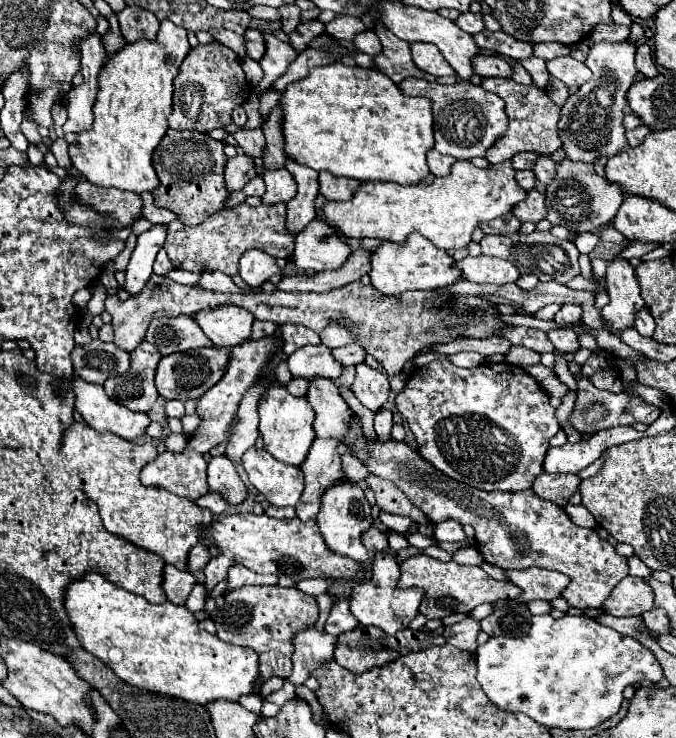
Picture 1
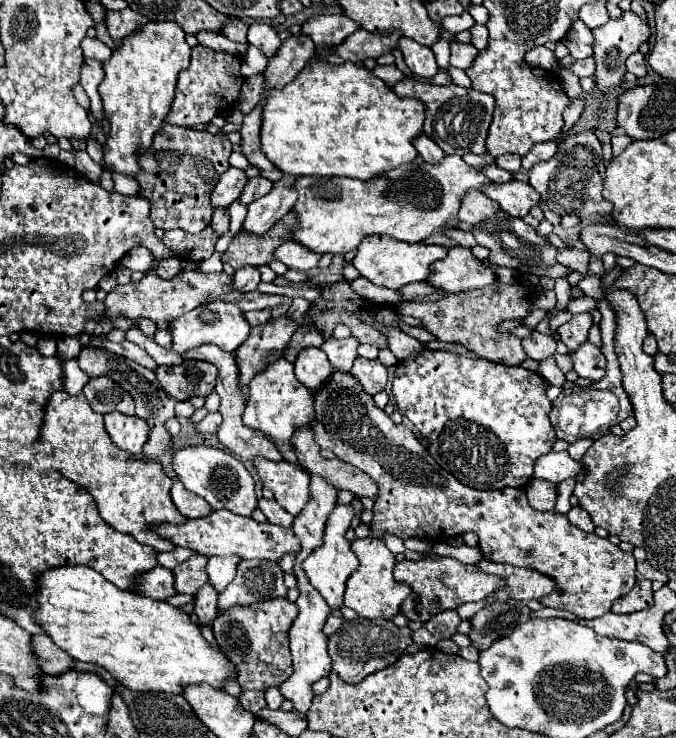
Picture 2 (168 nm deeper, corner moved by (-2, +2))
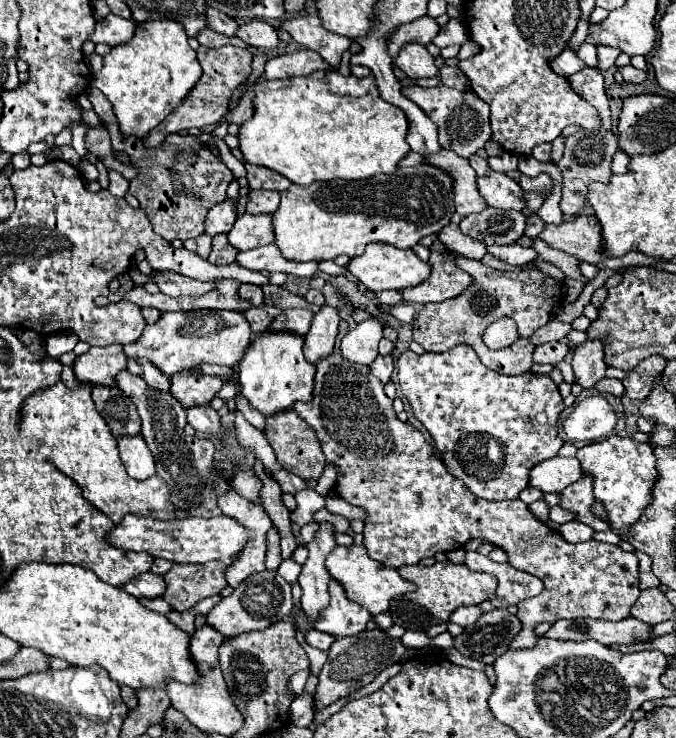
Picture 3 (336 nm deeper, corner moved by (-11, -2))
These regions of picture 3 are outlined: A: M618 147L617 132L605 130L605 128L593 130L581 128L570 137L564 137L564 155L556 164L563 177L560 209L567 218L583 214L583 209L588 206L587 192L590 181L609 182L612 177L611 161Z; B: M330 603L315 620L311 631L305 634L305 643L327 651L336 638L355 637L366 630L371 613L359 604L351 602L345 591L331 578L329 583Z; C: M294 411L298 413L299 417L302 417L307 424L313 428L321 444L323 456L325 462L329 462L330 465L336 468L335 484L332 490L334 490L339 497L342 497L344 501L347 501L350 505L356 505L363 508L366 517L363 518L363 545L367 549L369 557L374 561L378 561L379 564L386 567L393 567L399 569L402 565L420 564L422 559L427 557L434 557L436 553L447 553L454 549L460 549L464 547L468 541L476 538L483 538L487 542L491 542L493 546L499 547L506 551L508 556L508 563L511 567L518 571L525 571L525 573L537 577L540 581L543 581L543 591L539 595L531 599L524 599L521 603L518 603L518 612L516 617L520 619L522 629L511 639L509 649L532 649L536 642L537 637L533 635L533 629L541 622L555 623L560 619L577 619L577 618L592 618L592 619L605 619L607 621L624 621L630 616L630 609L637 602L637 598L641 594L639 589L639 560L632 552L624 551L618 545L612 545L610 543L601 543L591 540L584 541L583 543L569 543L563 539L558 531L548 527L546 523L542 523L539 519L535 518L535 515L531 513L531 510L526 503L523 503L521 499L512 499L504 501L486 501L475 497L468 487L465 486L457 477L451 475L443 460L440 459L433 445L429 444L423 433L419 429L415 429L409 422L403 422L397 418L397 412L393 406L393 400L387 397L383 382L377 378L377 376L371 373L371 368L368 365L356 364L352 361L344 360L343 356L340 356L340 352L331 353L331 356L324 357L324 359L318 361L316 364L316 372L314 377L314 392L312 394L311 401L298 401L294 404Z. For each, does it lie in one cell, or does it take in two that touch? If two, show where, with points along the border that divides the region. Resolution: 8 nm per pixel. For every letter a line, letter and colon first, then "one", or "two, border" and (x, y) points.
A: one
B: two, border (313, 628), (322, 632), (328, 632), (335, 638)
C: one

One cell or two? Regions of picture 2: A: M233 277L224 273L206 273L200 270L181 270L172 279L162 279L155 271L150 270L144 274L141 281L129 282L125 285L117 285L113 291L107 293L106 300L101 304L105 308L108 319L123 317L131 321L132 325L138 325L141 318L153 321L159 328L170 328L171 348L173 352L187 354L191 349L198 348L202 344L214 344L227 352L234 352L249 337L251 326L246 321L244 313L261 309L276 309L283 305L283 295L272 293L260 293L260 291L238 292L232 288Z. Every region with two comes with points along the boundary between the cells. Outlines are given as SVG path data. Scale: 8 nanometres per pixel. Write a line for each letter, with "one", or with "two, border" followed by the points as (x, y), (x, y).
A: two, border (243, 313), (233, 302), (214, 300), (201, 304), (175, 317), (168, 326)

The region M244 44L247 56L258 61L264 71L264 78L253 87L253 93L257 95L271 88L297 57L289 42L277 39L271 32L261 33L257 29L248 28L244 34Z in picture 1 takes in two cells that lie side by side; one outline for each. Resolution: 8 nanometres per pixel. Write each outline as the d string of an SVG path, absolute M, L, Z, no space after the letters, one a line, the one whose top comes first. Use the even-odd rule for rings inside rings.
M246 29L244 34L244 44L247 56L250 56L254 61L259 61L261 56L264 55L265 45L263 33L257 29Z
M264 32L263 37L265 52L258 63L264 71L264 78L258 82L258 85L253 87L253 93L257 95L271 88L274 81L286 73L289 65L297 57L289 42L277 39L271 32Z

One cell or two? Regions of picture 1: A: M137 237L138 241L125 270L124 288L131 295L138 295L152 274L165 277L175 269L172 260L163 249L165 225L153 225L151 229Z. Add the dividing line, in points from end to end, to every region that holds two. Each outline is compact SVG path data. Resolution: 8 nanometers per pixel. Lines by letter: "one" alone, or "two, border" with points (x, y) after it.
A: two, border (162, 249), (155, 256), (152, 266), (153, 273)

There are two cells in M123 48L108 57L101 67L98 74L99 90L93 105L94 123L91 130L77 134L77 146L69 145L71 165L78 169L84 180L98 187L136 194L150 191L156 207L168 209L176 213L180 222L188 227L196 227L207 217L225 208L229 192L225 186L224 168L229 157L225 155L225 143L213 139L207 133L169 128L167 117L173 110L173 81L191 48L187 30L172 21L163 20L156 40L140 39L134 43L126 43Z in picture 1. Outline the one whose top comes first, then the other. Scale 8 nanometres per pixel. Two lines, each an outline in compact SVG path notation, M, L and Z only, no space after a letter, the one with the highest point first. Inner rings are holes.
M163 20L156 40L140 39L126 43L124 49L108 57L98 74L99 90L93 105L94 123L91 130L77 134L79 144L69 145L72 164L84 176L84 180L98 187L115 188L136 194L151 192L159 187L156 170L152 165L152 152L168 131L167 117L173 110L173 81L178 76L179 67L188 55L191 45L187 30L172 21Z
M168 128L159 145L152 152L152 165L156 170L157 179L159 179L159 187L151 191L154 205L176 213L177 219L188 227L196 227L207 217L224 209L229 194L224 181L224 168L229 157L225 155L224 146L224 142L213 139L207 133Z

